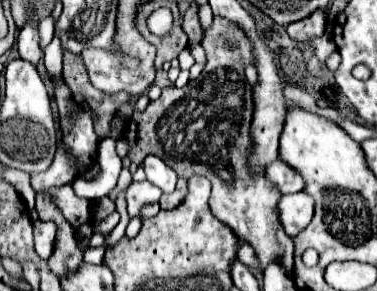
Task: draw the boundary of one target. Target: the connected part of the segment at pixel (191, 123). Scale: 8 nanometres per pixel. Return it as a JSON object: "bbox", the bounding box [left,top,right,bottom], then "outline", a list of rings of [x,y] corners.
{"bbox":[126,18,292,274],"outline":[[[216,18],[212,28],[204,34],[202,46],[206,50],[206,68],[202,74],[188,82],[184,88],[168,86],[162,90],[162,96],[158,100],[152,100],[144,112],[134,110],[132,118],[128,120],[126,128],[126,142],[128,142],[128,158],[134,164],[142,164],[146,156],[154,154],[160,156],[176,174],[184,180],[188,180],[192,174],[206,176],[212,182],[212,196],[210,196],[210,210],[212,214],[224,222],[240,240],[248,242],[256,258],[260,262],[260,270],[266,270],[268,264],[280,262],[286,270],[286,274],[292,272],[292,240],[278,228],[278,212],[274,212],[274,204],[278,202],[278,192],[266,184],[264,176],[252,178],[246,166],[248,154],[250,154],[250,122],[252,122],[252,86],[244,78],[242,64],[252,62],[250,52],[250,40],[246,40],[246,34],[236,26],[230,24],[224,18]]]}

